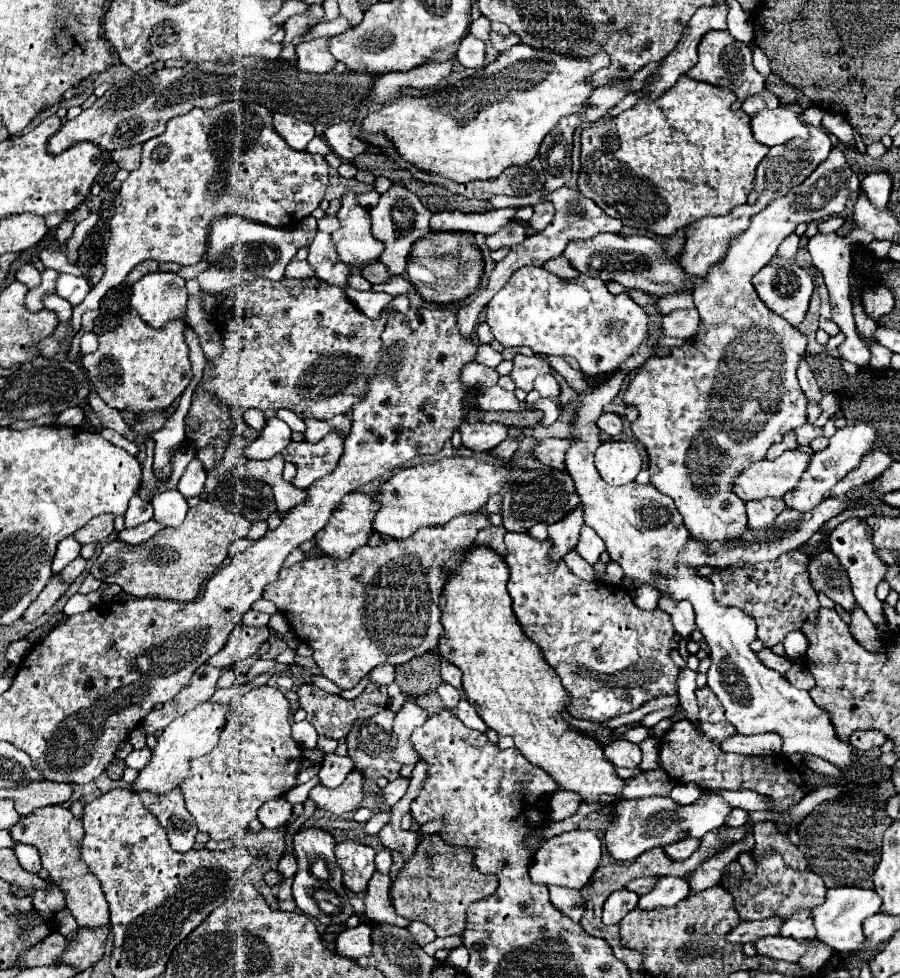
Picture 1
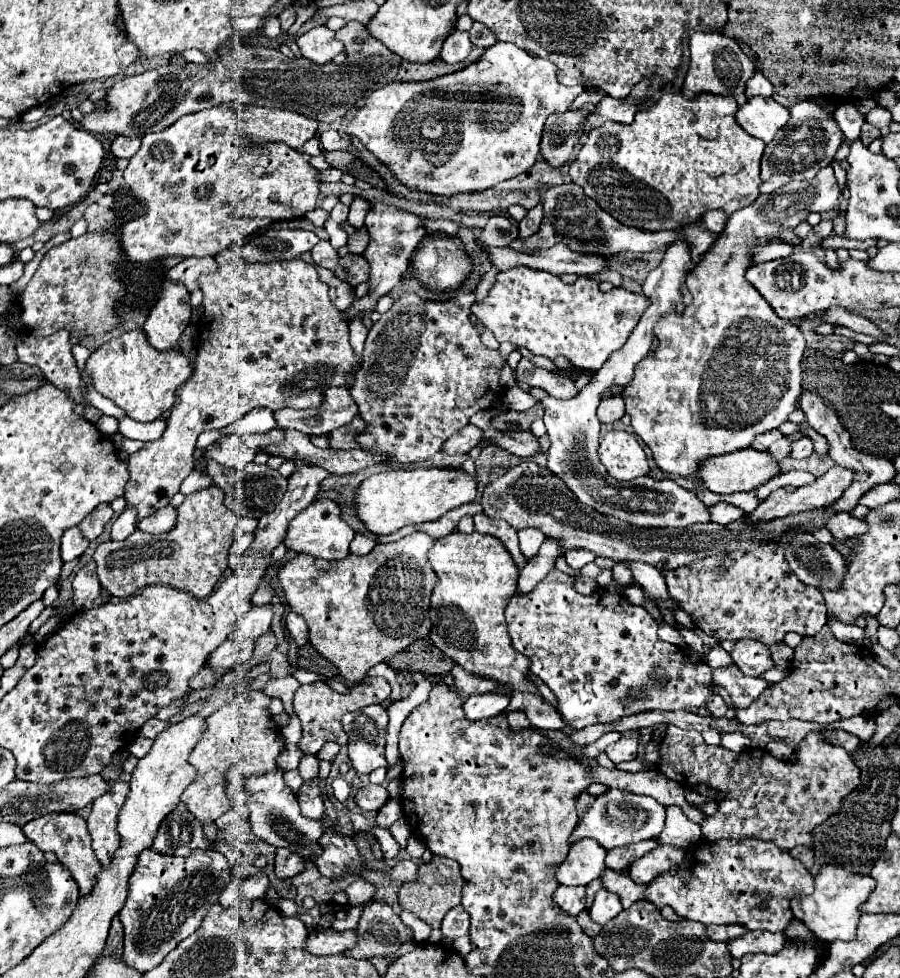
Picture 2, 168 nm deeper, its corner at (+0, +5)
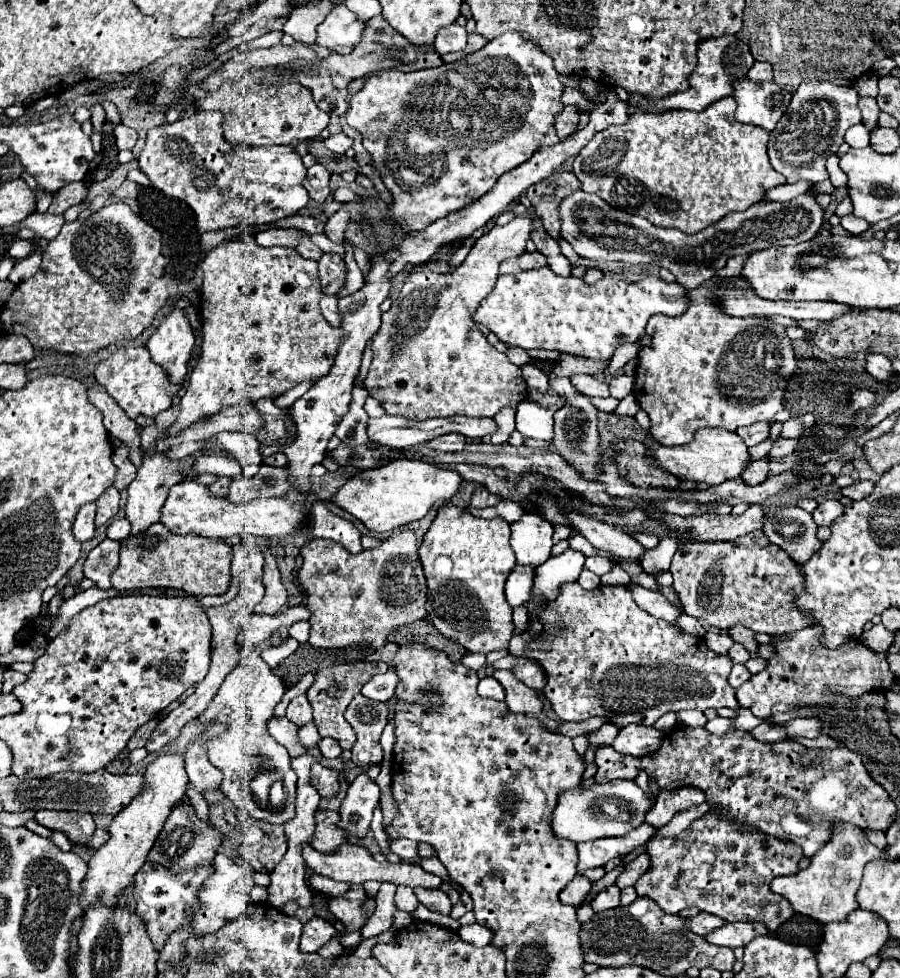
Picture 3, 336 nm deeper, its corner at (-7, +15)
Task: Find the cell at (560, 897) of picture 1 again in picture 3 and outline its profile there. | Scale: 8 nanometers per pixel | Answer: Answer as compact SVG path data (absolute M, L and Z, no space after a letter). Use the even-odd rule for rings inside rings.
M576 875L576 877L564 887L564 891L560 893L560 901L566 903L566 905L572 905L572 907L580 907L582 901L584 901L584 897L588 895L590 887L592 887L592 881L590 881L588 877Z

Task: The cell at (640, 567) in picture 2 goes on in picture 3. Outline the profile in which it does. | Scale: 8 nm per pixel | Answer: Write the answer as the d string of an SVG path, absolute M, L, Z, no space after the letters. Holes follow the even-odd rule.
M570 511L568 519L572 527L578 529L578 533L582 533L596 549L604 553L616 555L620 559L630 559L630 561L640 561L642 553L646 553L646 547L642 547L636 539L632 539L630 535L622 533L616 527L610 527L606 523L588 517L580 517L578 511Z

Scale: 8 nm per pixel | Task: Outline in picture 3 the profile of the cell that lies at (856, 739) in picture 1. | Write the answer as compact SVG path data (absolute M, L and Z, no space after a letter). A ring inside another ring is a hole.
M792 719L788 723L784 723L786 727L786 735L788 737L796 737L796 735L802 735L802 737L808 737L808 739L816 739L820 735L826 735L824 733L824 725L820 725L818 719Z

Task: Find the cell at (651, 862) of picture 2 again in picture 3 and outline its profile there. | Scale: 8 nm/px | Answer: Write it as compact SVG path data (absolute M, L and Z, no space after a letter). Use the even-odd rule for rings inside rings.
M648 853L638 855L638 857L636 857L632 863L628 863L626 871L622 871L622 875L618 877L616 885L618 885L620 889L634 885L634 883L636 883L636 881L638 881L638 879L640 879L640 877L646 873L648 865L650 865L650 855L648 855Z

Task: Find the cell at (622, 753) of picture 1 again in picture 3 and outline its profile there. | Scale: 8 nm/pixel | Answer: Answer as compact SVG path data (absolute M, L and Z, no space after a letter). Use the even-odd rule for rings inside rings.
M626 725L620 729L612 747L622 755L644 757L648 753L654 753L662 745L662 739L664 739L664 735L660 731L656 731L654 727Z

